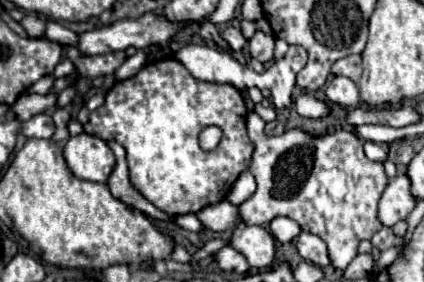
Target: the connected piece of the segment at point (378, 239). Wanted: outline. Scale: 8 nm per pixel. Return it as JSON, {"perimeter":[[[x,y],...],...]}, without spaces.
{"perimeter":[[[382,226],[382,228],[370,238],[370,242],[372,242],[372,246],[376,246],[378,250],[386,250],[386,248],[390,248],[390,246],[394,246],[394,244],[400,244],[402,238],[394,236],[394,234],[392,234],[392,228]]]}

